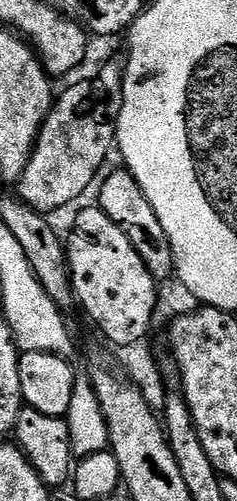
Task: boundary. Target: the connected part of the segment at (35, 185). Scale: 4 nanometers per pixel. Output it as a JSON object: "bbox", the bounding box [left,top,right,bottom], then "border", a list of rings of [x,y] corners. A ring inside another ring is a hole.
{"bbox":[16,64,123,214],"border":[[[106,64],[99,70],[95,80],[82,80],[79,84],[72,85],[62,97],[59,95],[53,101],[53,107],[38,131],[26,169],[16,183],[17,199],[24,201],[29,208],[34,208],[37,212],[48,214],[60,206],[78,202],[78,199],[89,190],[90,183],[94,179],[99,179],[103,171],[102,163],[105,162],[110,148],[112,152],[116,144],[116,121],[122,99],[123,71],[121,65]]]}

